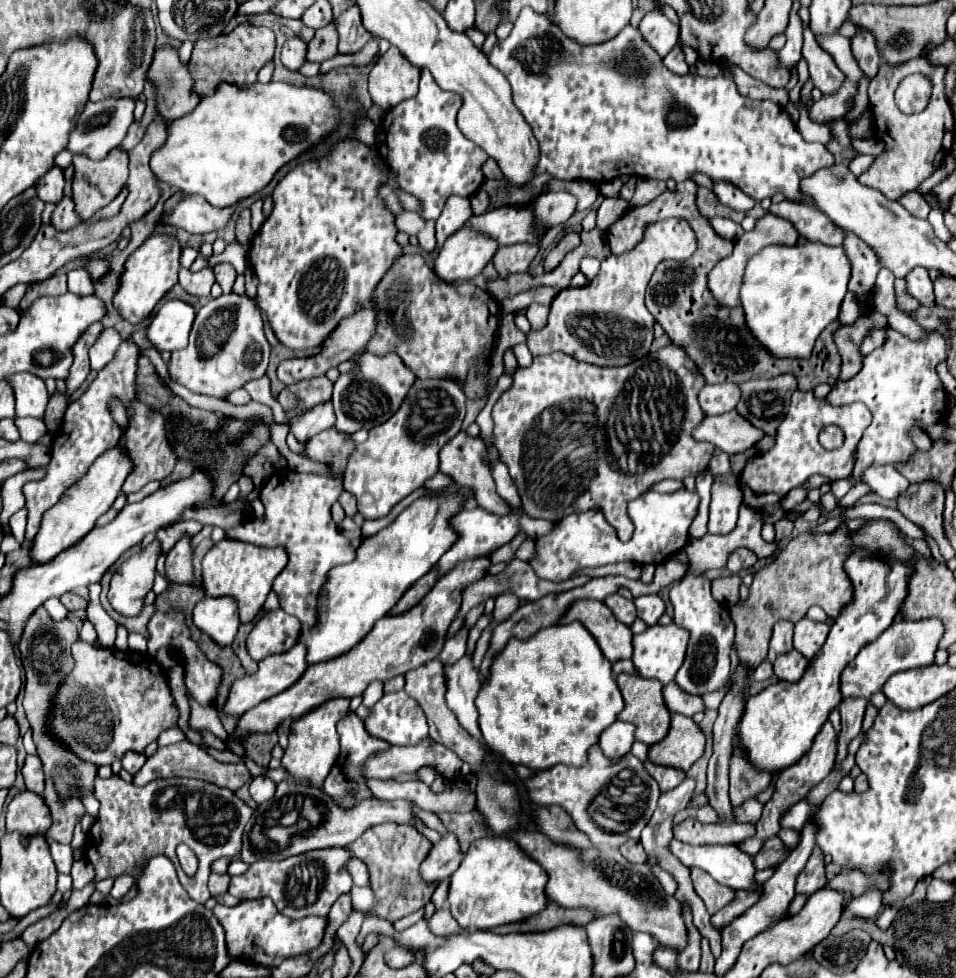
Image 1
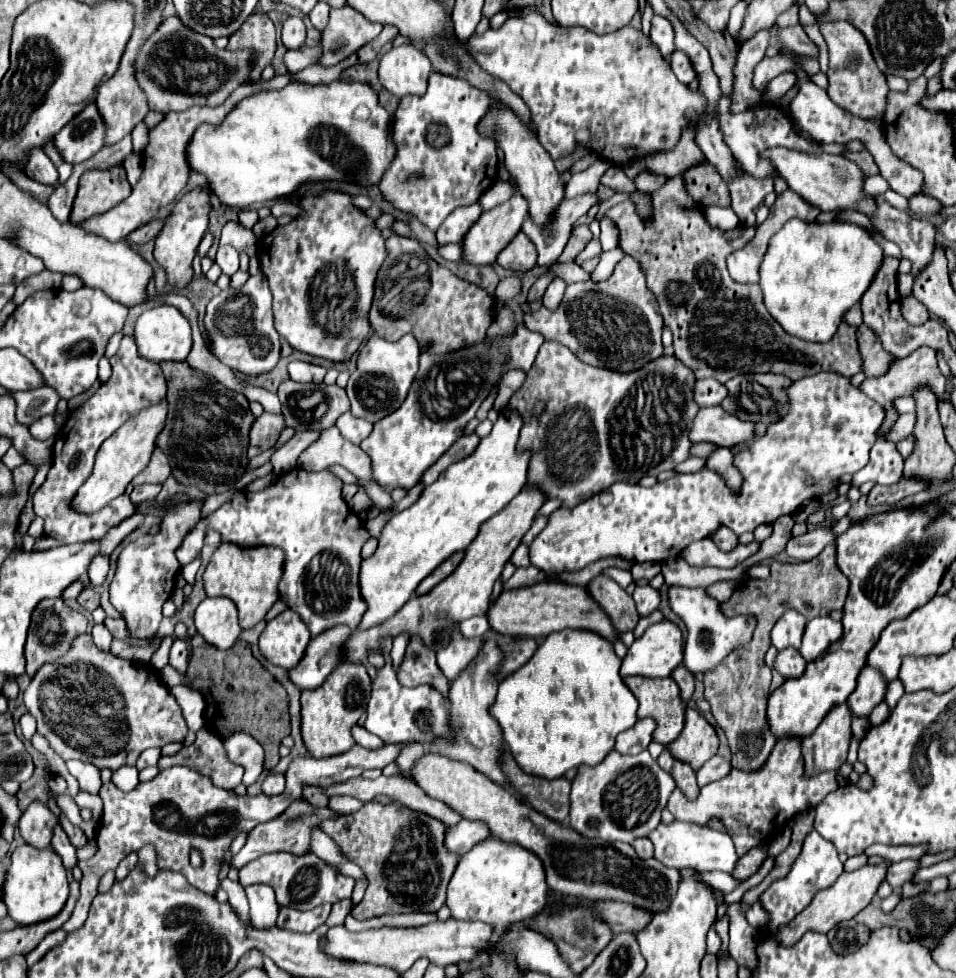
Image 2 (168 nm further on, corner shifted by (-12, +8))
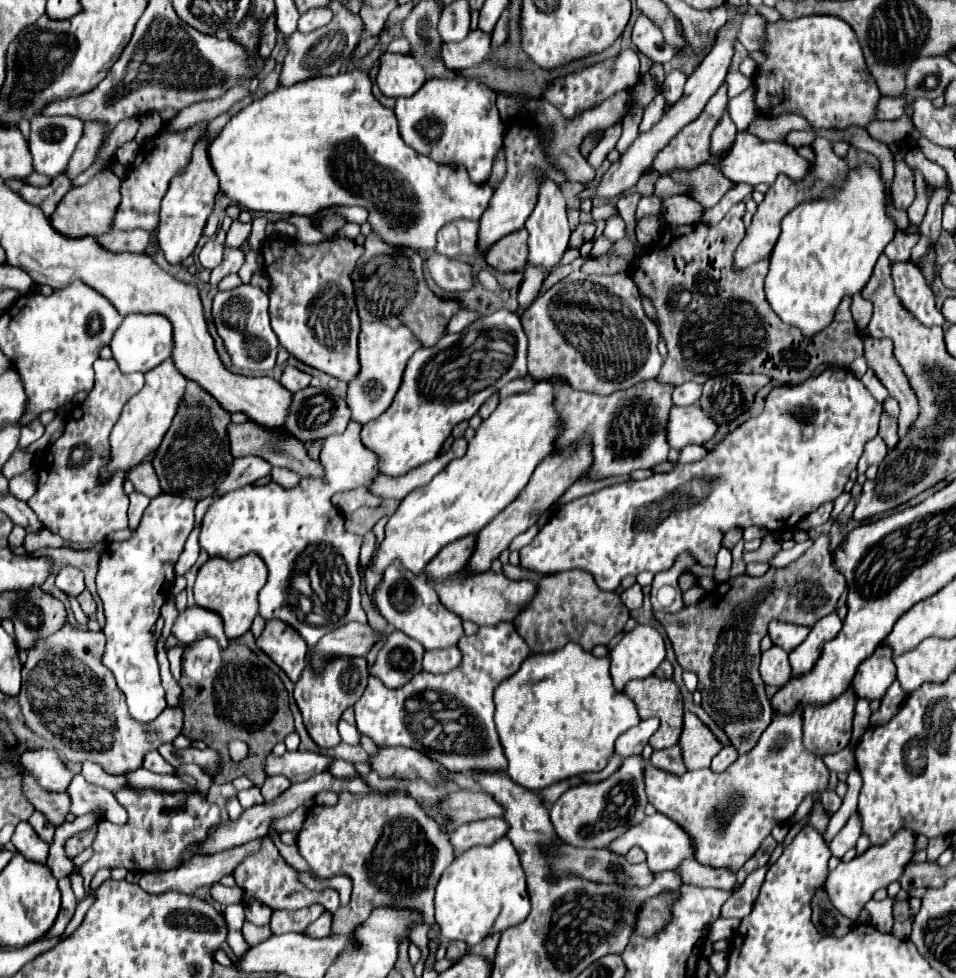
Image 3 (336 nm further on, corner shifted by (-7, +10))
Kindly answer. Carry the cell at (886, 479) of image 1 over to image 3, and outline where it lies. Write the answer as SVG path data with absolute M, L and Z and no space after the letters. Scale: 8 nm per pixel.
M875 436L871 438L867 444L865 444L865 450L863 450L863 456L859 460L859 466L857 466L857 472L859 474L865 474L865 470L871 466L871 464L881 464L887 456L889 448L887 444L883 444L883 438L881 436Z

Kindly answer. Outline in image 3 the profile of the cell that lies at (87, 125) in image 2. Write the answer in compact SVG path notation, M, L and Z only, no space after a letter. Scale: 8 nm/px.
M35 116L31 120L31 138L29 138L29 150L33 154L35 172L47 174L49 178L63 174L81 136L83 136L83 120L79 120L77 116Z

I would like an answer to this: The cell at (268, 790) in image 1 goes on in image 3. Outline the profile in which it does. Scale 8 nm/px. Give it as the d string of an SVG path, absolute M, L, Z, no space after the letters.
M269 776L265 780L265 784L261 786L261 792L263 792L263 798L267 802L267 800L275 800L287 788L289 788L289 780L285 776Z

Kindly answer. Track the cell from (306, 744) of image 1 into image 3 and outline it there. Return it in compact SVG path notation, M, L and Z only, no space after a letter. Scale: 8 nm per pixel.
M335 658L327 664L325 672L319 676L313 676L311 668L305 666L299 682L295 684L295 702L303 714L305 728L317 746L333 748L341 742L337 722L341 720L341 714L347 708L353 708L359 696L363 696L367 688L367 678L369 670L365 658Z

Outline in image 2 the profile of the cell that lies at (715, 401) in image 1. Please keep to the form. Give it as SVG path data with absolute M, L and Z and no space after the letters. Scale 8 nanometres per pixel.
M706 378L706 380L696 380L694 384L694 402L698 406L716 406L724 400L724 384L716 382L714 378Z

